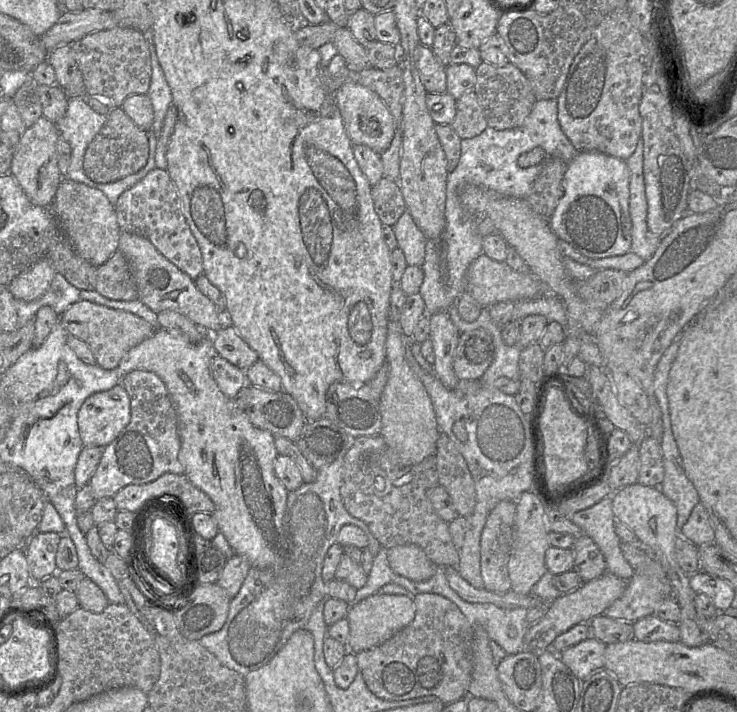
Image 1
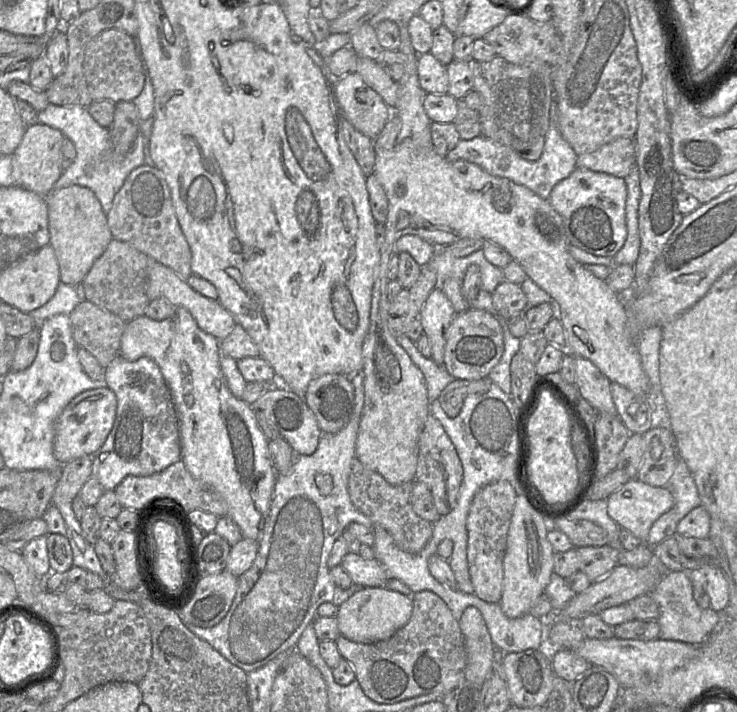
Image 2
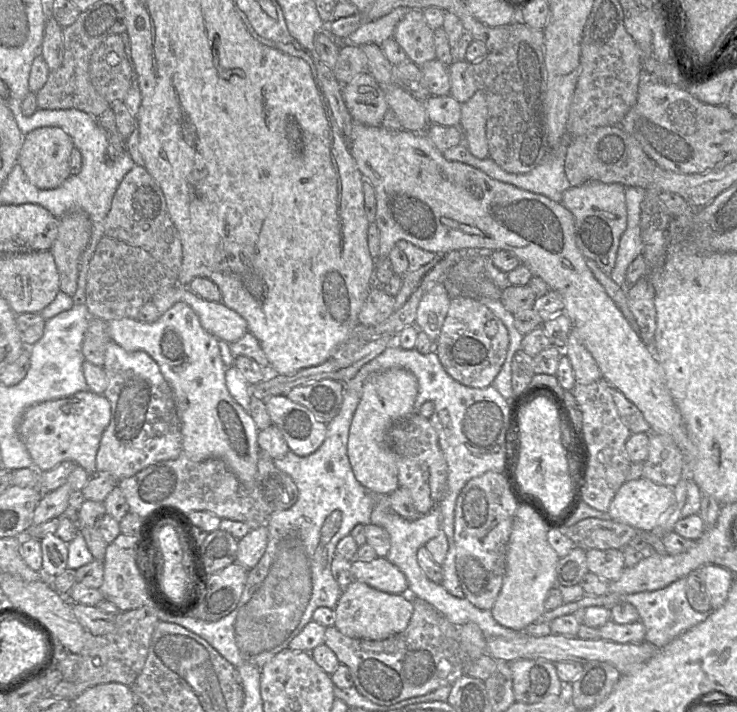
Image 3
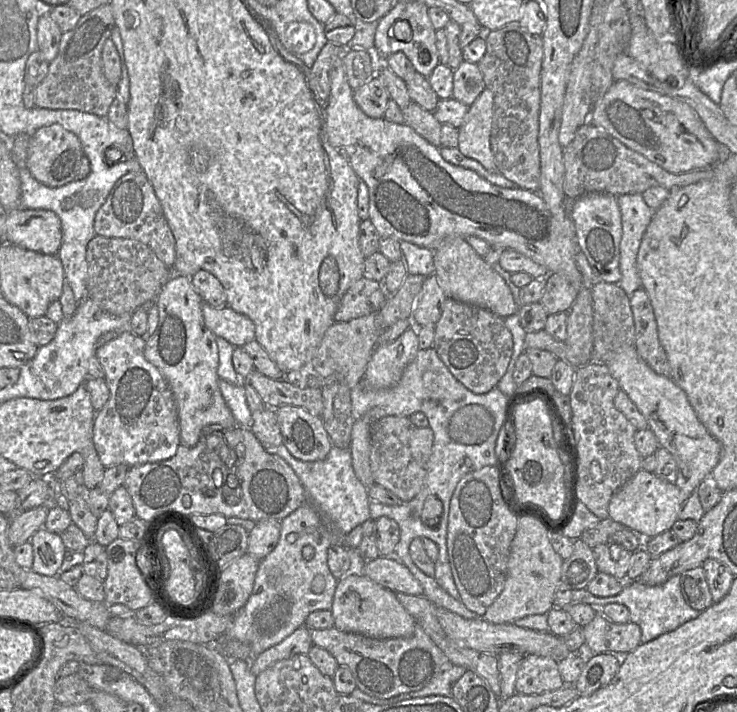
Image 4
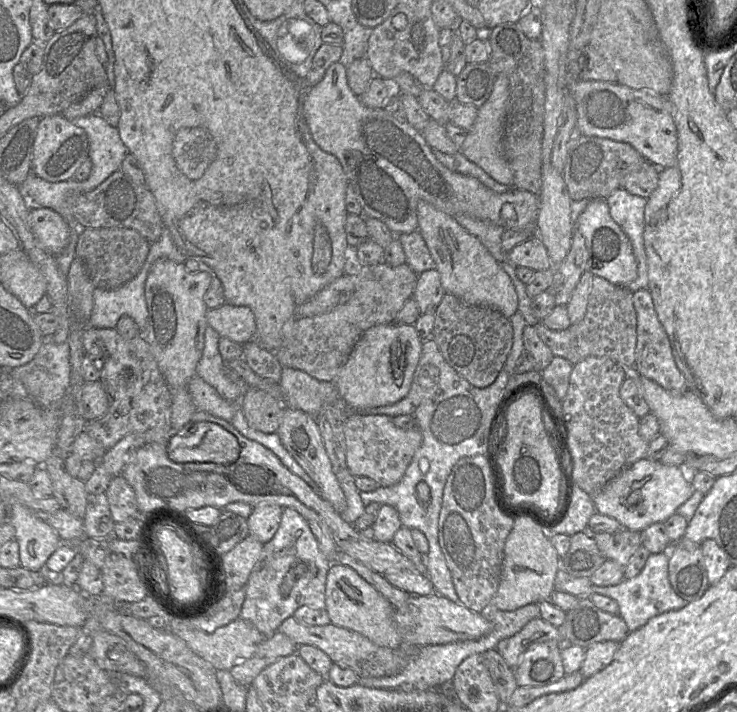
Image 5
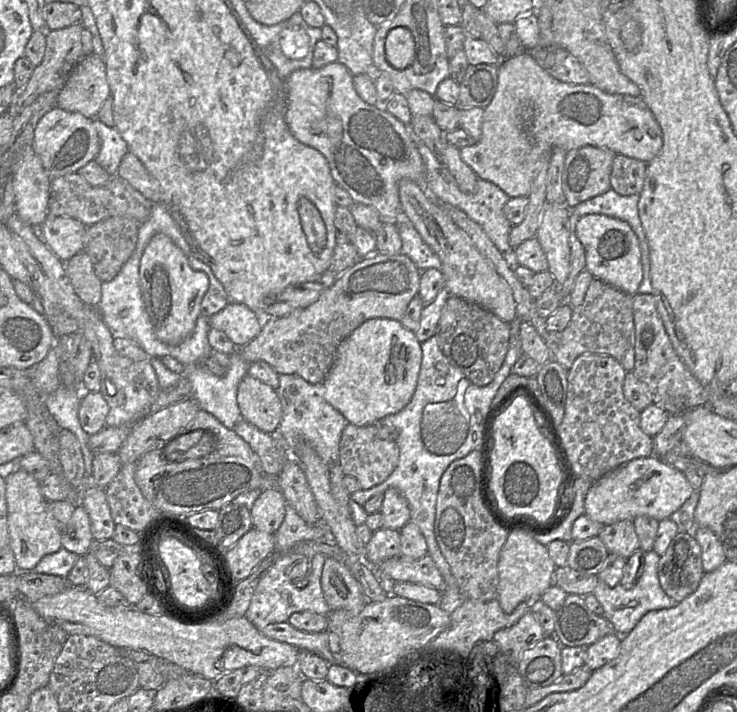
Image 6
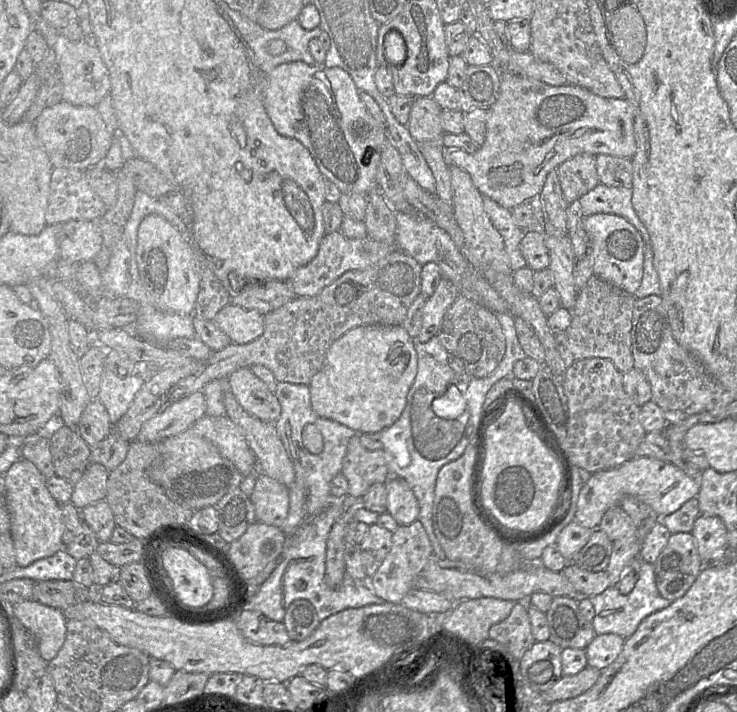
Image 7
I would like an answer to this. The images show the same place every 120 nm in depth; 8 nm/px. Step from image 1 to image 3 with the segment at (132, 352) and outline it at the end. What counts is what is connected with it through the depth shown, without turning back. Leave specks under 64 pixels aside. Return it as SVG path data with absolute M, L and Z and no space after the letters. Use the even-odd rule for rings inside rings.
M177 302L153 323L143 323L136 318L122 318L107 323L111 342L128 352L144 351L158 364L173 393L185 455L194 462L221 460L246 489L252 489L260 456L257 441L259 431L250 413L230 395L225 383L226 366L221 359L218 339L201 326L193 309L185 302Z

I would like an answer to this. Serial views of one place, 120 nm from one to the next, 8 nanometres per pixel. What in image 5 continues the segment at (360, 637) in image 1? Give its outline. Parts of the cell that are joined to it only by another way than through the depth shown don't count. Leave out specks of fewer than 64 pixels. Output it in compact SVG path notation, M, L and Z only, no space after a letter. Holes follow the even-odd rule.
M331 564L325 583L325 604L331 624L359 633L381 647L397 649L403 643L394 624L395 607L350 567Z

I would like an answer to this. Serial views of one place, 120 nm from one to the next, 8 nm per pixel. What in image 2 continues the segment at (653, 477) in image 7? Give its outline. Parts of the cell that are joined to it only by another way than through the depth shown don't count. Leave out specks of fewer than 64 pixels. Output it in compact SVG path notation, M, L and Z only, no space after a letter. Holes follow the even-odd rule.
M637 477L612 493L608 498L609 516L622 529L630 531L641 543L646 543L649 531L658 518L674 507L672 491L666 487L655 487L640 481Z

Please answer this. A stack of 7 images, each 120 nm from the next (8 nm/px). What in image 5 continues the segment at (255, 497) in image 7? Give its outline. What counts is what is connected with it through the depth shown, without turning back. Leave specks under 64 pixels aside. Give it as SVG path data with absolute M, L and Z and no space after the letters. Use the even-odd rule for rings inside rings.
M275 504L254 506L247 518L249 534L262 544L269 542L279 528L282 512L282 507Z

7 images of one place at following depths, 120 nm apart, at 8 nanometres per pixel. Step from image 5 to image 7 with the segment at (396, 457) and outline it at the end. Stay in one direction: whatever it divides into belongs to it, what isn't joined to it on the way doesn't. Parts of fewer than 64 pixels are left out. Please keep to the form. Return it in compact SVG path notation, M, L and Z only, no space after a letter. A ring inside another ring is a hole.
M360 434L354 435L350 438L346 454L342 461L341 474L345 476L348 482L347 495L362 498L368 488L375 483L387 482L387 465L385 460L385 453L382 449L367 450L360 443Z

